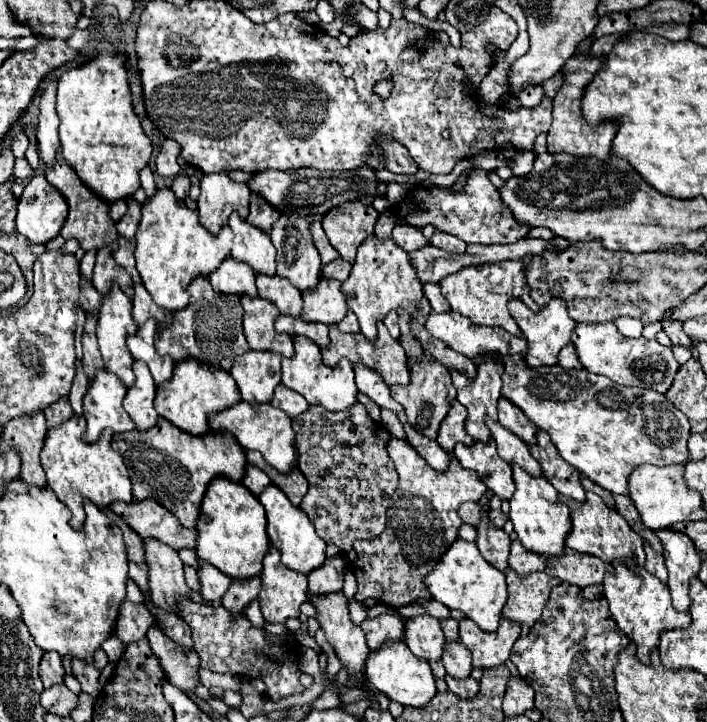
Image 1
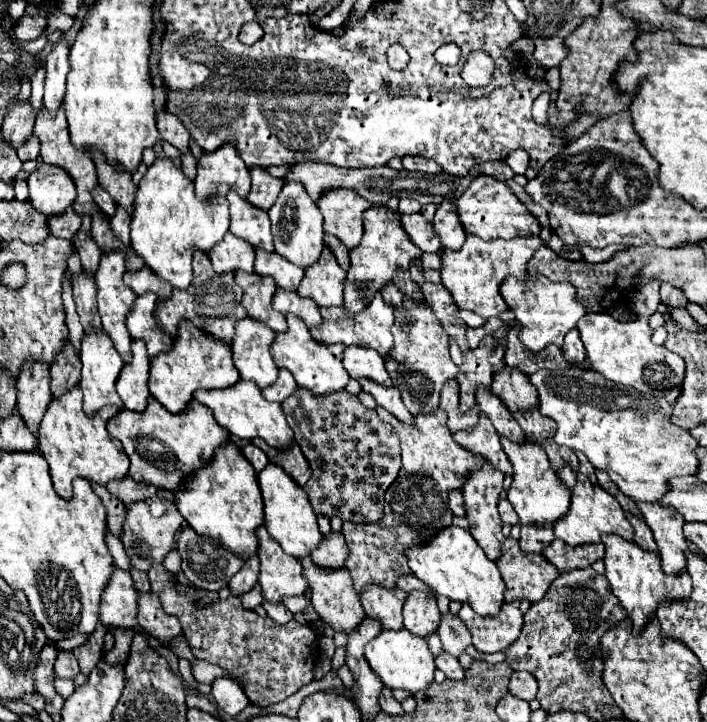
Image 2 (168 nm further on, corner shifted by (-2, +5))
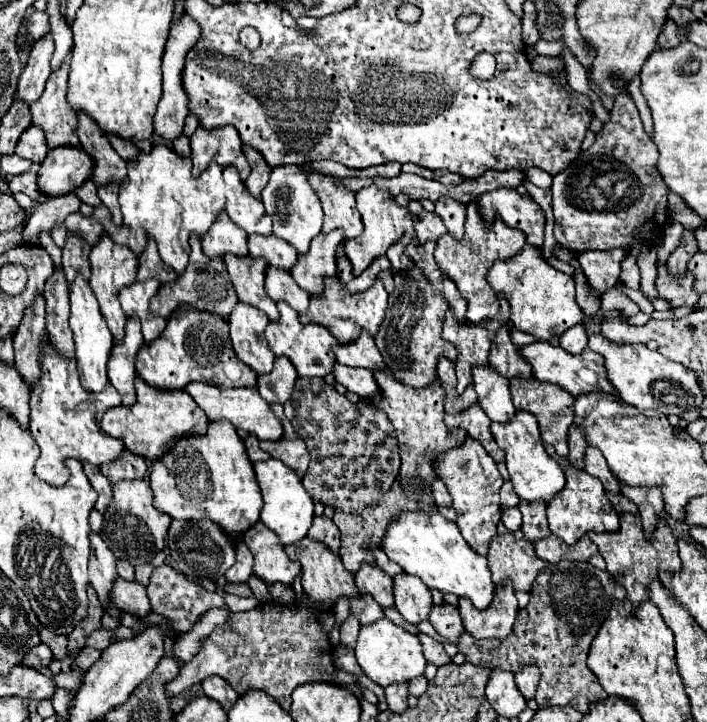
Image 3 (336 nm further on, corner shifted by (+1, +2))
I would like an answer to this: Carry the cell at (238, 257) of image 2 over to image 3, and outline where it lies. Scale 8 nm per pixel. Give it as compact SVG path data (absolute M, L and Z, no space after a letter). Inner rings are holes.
M217 214L217 220L211 224L207 234L201 238L203 252L211 258L225 256L227 252L247 256L247 234L225 214Z

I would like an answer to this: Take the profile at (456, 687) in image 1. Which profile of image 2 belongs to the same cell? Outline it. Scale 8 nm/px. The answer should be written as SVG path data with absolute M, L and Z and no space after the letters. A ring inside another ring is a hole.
M442 653L436 657L436 667L444 671L448 679L464 679L464 673L466 673L466 669L458 663L458 659L448 653Z

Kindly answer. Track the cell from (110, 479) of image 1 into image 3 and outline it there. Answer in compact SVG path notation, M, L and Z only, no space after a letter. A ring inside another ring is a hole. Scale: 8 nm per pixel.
M49 340L39 346L41 350L41 378L31 388L31 420L29 430L41 448L41 456L35 464L35 472L41 480L63 486L69 480L65 470L65 458L87 460L95 466L107 464L119 458L123 442L101 430L101 418L109 408L121 406L119 392L107 384L105 390L93 394L87 392L79 382L75 358L65 358Z

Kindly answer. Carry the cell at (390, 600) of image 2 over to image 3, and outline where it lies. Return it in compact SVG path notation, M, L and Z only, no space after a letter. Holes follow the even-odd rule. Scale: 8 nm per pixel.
M363 564L355 574L355 582L361 594L371 594L383 608L393 606L393 580L377 564Z

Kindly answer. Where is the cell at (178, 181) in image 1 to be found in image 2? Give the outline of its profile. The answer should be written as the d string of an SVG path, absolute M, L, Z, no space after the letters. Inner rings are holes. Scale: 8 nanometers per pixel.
M184 153L182 155L182 173L188 179L194 179L196 177L196 159L192 157L192 153Z

